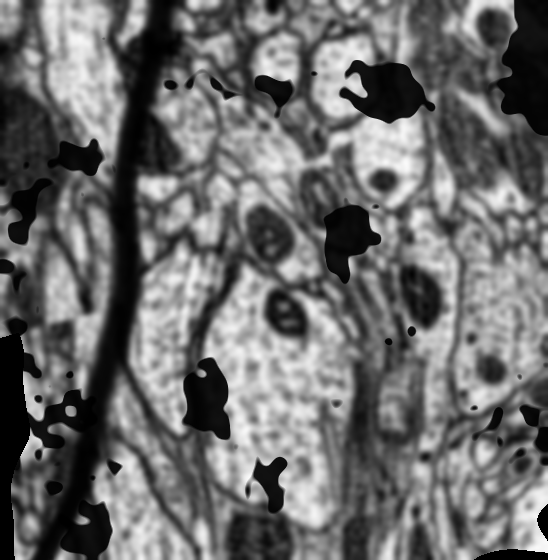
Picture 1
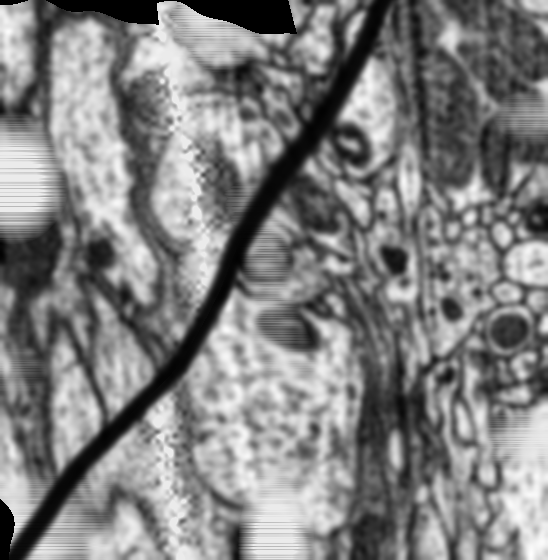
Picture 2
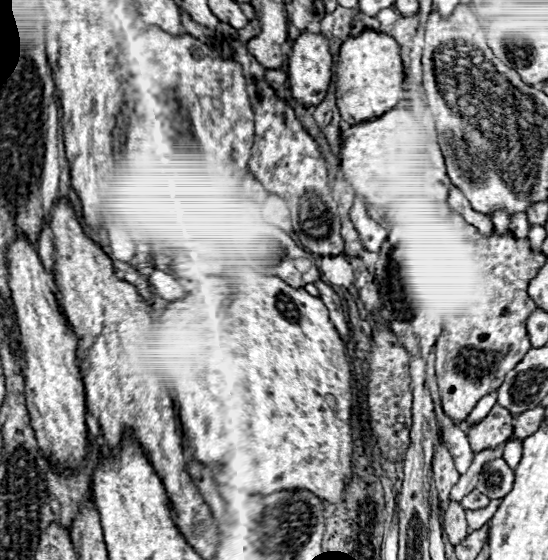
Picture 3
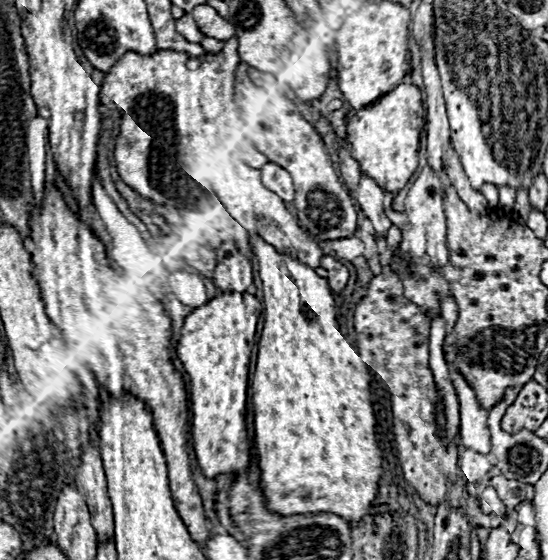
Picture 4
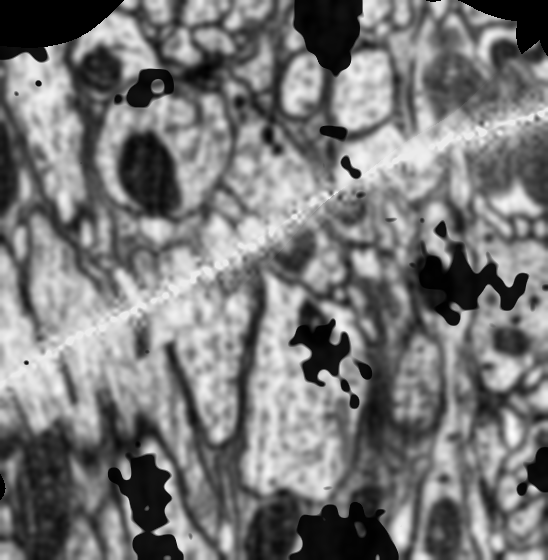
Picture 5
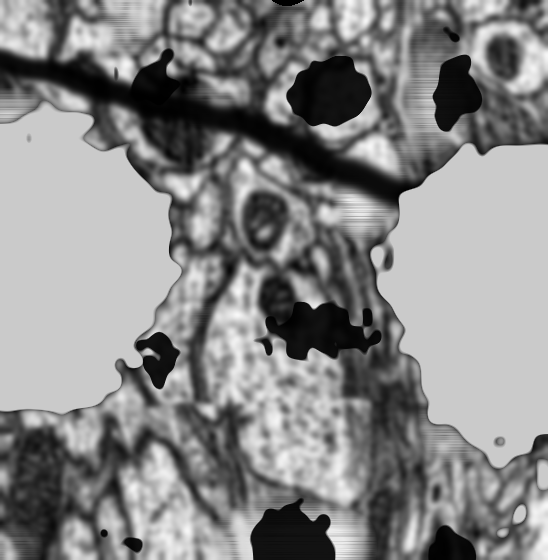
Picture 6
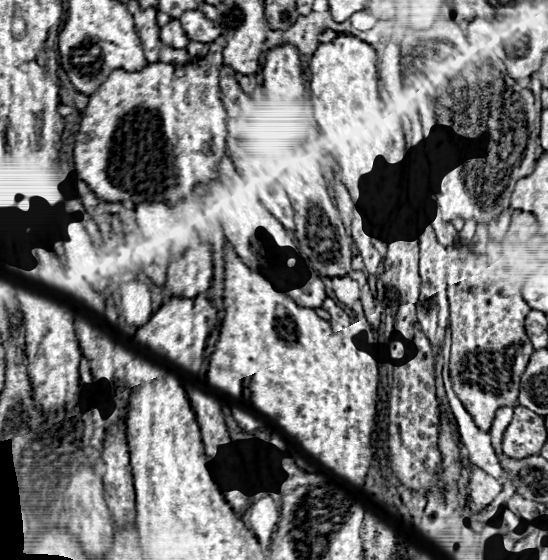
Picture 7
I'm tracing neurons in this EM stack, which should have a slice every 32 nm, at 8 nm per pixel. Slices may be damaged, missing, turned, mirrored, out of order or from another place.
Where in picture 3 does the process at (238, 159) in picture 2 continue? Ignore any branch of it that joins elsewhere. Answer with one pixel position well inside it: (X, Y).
(182, 130)

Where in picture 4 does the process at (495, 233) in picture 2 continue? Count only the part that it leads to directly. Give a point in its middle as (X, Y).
(537, 222)

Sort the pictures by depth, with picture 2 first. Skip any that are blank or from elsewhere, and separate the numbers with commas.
2, 6, 1, 5, 3, 7, 4

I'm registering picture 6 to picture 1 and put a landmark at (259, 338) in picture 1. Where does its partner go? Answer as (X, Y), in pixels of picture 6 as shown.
(254, 325)

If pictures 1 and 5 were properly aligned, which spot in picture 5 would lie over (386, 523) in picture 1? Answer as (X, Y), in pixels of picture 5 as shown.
(403, 494)

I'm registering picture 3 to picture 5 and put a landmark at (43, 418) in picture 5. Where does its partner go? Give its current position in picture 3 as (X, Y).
(54, 437)

